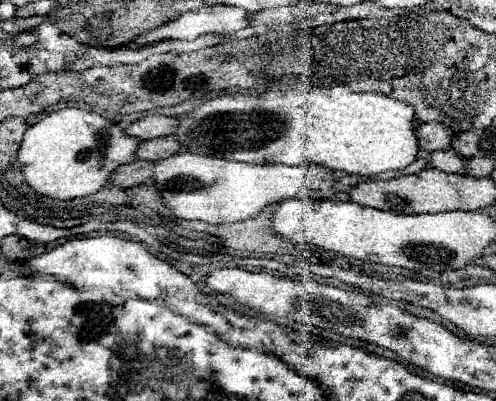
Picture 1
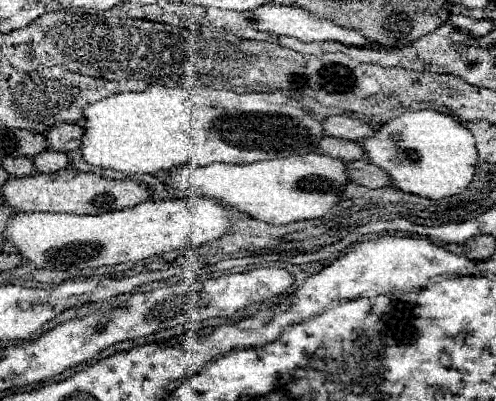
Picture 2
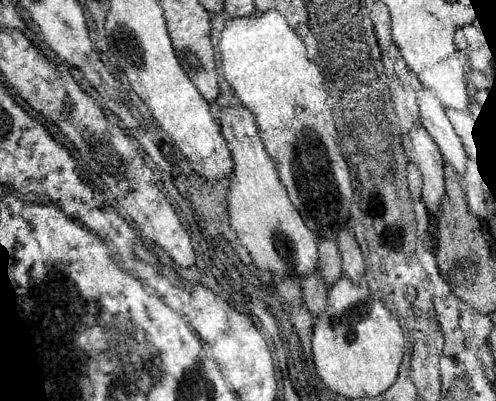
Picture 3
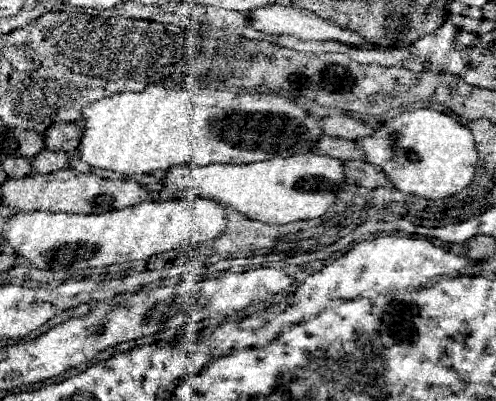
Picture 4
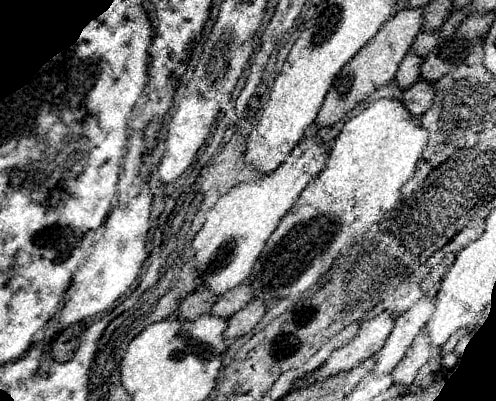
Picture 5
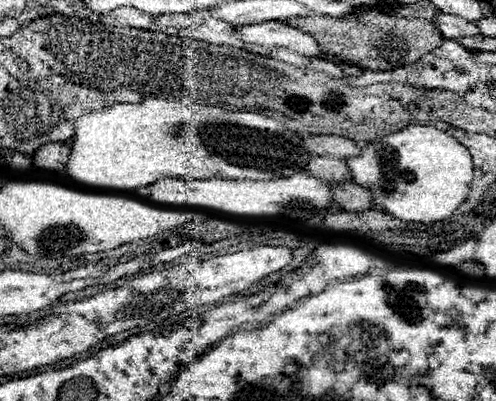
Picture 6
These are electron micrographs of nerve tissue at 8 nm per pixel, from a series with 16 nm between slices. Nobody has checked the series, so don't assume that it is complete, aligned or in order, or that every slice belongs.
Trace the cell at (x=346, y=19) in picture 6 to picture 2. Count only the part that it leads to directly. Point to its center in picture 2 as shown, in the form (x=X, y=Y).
(x=392, y=16)

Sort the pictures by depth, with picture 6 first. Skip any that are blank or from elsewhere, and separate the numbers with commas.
6, 3, 5, 1, 4, 2

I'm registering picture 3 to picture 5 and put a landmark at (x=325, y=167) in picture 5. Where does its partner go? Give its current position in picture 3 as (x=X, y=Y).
(x=255, y=117)

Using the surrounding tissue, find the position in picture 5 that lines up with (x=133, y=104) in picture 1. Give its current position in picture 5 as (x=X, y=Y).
(x=249, y=350)

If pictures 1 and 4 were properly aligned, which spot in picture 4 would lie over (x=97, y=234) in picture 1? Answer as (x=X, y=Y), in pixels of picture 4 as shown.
(x=398, y=234)

